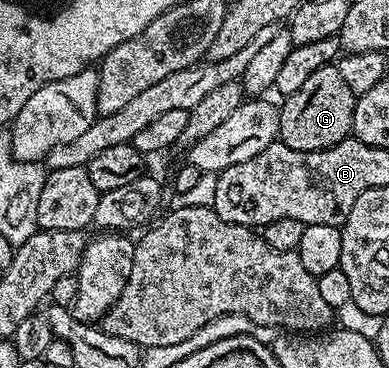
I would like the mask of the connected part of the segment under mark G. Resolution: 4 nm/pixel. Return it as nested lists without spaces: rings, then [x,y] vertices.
[[[335,65],[317,69],[298,93],[287,96],[280,107],[280,138],[290,149],[325,151],[352,135],[357,96],[350,93]]]

